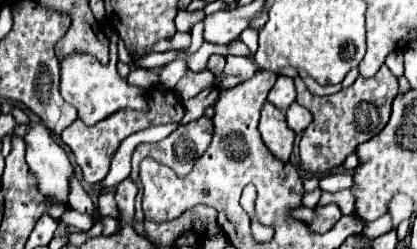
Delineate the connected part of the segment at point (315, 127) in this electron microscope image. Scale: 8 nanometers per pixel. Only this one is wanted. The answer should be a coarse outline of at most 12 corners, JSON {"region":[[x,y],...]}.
{"region":[[383,65],[329,97],[295,83],[313,113],[301,167],[325,173],[387,125],[397,77]]}

